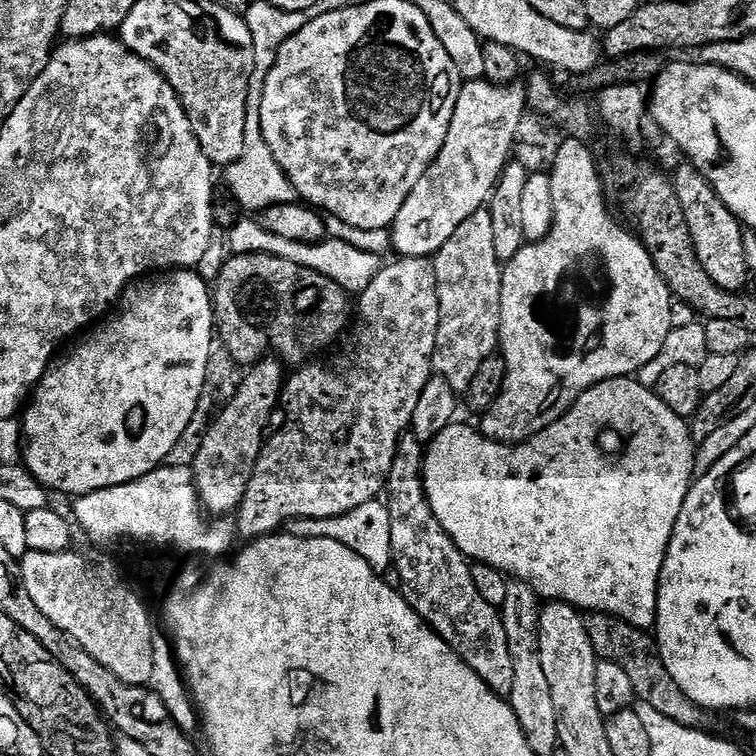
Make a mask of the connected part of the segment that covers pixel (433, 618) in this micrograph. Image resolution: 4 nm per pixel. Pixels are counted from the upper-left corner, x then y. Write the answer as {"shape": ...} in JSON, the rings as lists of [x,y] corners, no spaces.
{"shape":[[[409,430],[400,437],[394,462],[390,466],[390,474],[386,485],[386,503],[390,514],[390,538],[392,542],[392,563],[394,572],[400,575],[398,591],[416,612],[421,620],[425,620],[442,639],[494,690],[502,697],[511,697],[514,690],[514,658],[510,658],[510,642],[506,638],[505,617],[482,594],[478,594],[478,586],[474,586],[472,564],[467,556],[461,554],[458,546],[442,530],[442,522],[434,514],[424,489],[424,458],[426,448]]]}

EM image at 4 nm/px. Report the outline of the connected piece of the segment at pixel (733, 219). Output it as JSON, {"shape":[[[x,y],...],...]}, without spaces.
{"shape":[[[687,162],[681,164],[676,174],[673,173],[672,181],[686,217],[686,226],[690,226],[690,238],[694,238],[694,250],[698,262],[702,262],[702,270],[706,270],[706,274],[718,286],[722,286],[722,290],[743,293],[744,283],[750,275],[744,249],[745,229],[740,219],[718,198],[708,180],[692,164]]]}

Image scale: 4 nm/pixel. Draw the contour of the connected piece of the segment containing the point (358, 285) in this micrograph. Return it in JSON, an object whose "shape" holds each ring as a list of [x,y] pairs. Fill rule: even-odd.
{"shape":[[[254,218],[252,220],[242,220],[236,223],[230,232],[229,251],[233,255],[242,253],[270,253],[271,256],[286,258],[295,265],[306,266],[316,273],[322,273],[324,277],[338,282],[345,292],[358,296],[370,286],[380,273],[382,267],[381,257],[368,254],[366,251],[358,250],[349,243],[331,238],[321,241],[319,244],[306,244],[300,242],[291,242],[286,238],[279,238],[276,234],[270,234],[264,228],[261,221]],[[256,220],[256,221],[254,221]]]}

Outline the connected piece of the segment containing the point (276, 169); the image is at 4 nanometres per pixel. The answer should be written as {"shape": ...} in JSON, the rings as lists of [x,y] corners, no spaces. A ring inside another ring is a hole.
{"shape":[[[253,90],[248,94],[248,109],[246,110],[246,138],[242,142],[242,154],[230,165],[227,165],[224,180],[228,183],[228,188],[232,191],[232,196],[244,208],[249,208],[249,213],[260,214],[264,209],[270,206],[278,206],[279,204],[297,203],[298,197],[294,186],[290,182],[290,178],[286,178],[286,174],[282,170],[282,166],[278,166],[278,162],[274,158],[274,154],[270,154],[270,146],[266,146],[266,138],[262,134],[262,114],[260,113],[260,93]]]}

